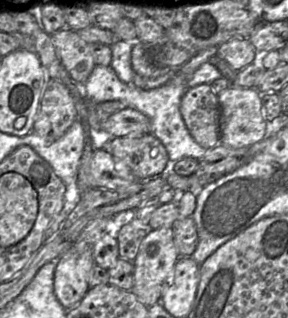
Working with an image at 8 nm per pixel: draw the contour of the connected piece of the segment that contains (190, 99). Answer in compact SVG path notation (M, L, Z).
M210 84L188 88L182 96L180 112L193 139L203 148L220 144L221 108L218 94Z

